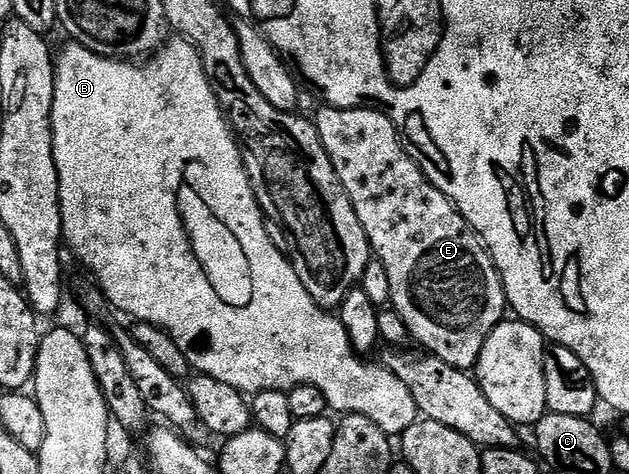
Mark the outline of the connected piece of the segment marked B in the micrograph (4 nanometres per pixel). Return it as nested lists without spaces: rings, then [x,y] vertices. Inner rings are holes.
[[[176,35],[173,38],[173,41],[172,38],[165,40],[163,46],[143,63],[103,57],[84,45],[75,43],[68,43],[55,58],[52,154],[58,167],[60,210],[67,248],[69,245],[81,263],[96,276],[95,284],[107,297],[109,306],[116,308],[117,305],[122,312],[136,317],[132,319],[137,322],[145,321],[165,329],[170,339],[178,343],[182,355],[186,355],[189,366],[197,374],[219,379],[222,383],[230,383],[230,387],[245,395],[271,389],[287,391],[297,385],[313,385],[318,387],[318,391],[322,391],[322,395],[328,401],[329,410],[337,409],[340,415],[349,413],[364,415],[389,435],[405,433],[418,420],[416,404],[410,391],[406,391],[402,379],[395,377],[383,365],[379,363],[371,365],[368,359],[362,359],[361,354],[353,349],[346,327],[342,327],[339,316],[335,312],[320,308],[318,303],[314,303],[314,299],[310,299],[310,291],[302,287],[302,279],[298,279],[298,271],[294,271],[286,253],[270,241],[270,235],[266,235],[264,226],[265,215],[260,210],[260,204],[256,202],[244,166],[244,158],[240,156],[240,146],[228,118],[218,103],[216,92],[212,90],[212,83],[206,75],[200,53],[183,37]]]

